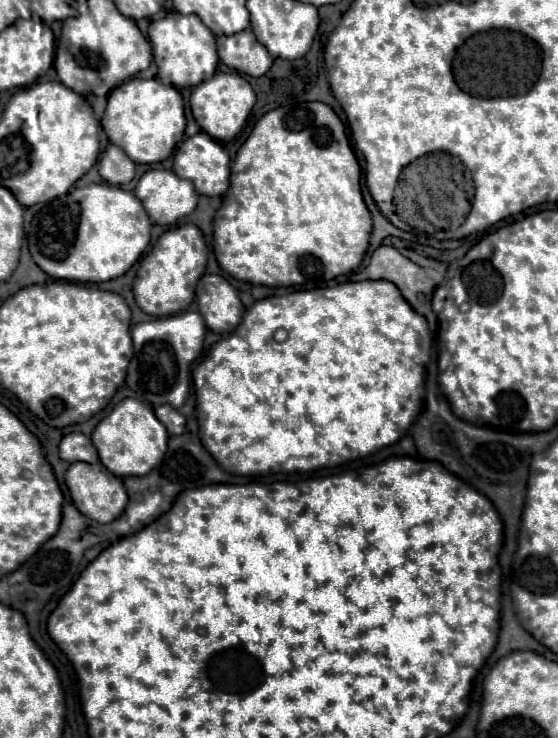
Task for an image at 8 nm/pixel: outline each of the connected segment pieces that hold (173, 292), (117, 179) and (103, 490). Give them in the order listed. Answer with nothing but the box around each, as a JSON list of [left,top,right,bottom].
[[134,225,208,317],[98,145,134,185],[66,461,128,523]]

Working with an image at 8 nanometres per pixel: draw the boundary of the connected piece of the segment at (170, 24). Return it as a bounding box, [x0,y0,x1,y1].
[148,13,218,87]

